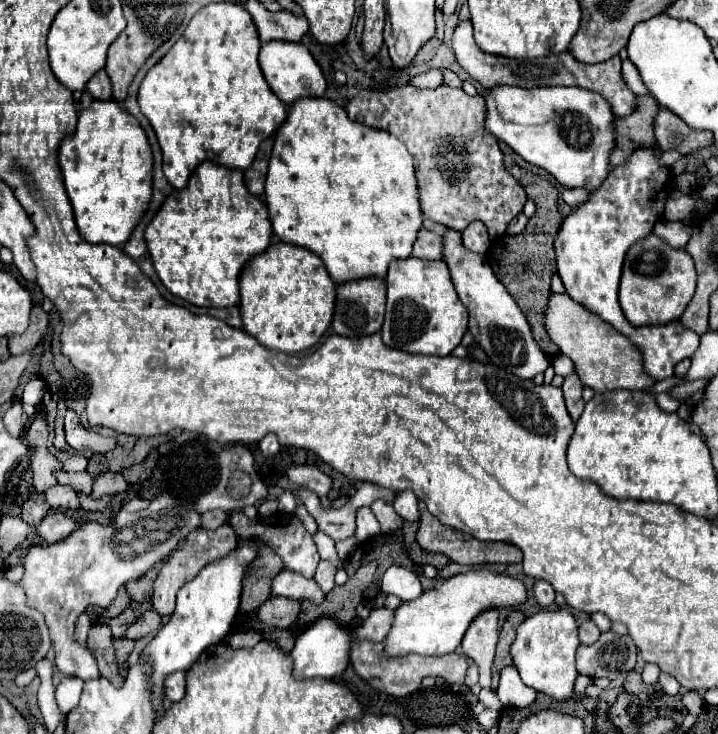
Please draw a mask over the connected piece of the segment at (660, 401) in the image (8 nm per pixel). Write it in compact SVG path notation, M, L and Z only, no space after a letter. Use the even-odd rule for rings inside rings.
M667 392L655 395L655 400L658 406L667 412L676 412L677 409L683 404L683 402L675 399Z

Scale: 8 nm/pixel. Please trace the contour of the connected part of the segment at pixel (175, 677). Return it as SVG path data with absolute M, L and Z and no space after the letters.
M180 671L172 673L166 683L166 697L174 703L174 701L180 701L184 693L186 693L186 675Z

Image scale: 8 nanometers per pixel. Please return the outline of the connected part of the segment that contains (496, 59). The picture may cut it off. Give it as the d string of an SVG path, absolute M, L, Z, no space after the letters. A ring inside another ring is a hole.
M468 19L456 23L454 35L452 35L452 49L454 49L456 61L460 63L460 67L466 73L470 73L470 77L476 79L484 89L492 89L494 85L516 85L516 87L574 85L574 87L588 89L588 91L602 95L610 103L612 113L616 113L616 115L630 115L632 107L636 103L634 93L626 87L626 83L620 77L620 57L618 55L614 55L612 59L608 59L604 63L592 63L592 65L574 59L572 53L550 55L544 59L524 59L524 61L516 61L516 59L500 57L500 55L490 55L476 45L474 35L472 35L472 23Z

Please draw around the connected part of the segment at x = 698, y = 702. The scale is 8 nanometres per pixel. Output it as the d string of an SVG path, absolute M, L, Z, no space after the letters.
M688 691L686 695L682 695L682 703L686 705L686 709L688 709L688 713L692 713L692 715L700 715L700 711L702 711L702 699L700 699L700 695L696 693L696 691Z

